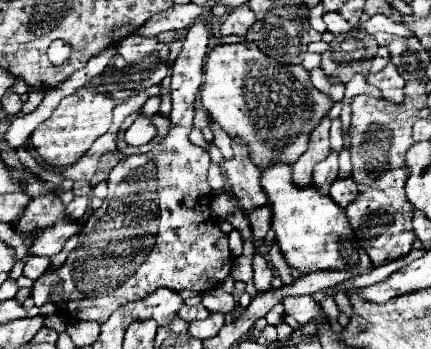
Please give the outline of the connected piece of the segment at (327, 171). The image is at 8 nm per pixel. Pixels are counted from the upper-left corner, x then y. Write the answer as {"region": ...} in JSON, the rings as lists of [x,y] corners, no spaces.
{"region":[[[331,151],[327,155],[327,159],[323,159],[321,163],[317,163],[317,167],[313,169],[313,185],[319,191],[329,193],[329,185],[337,179],[339,167],[337,167],[337,151]]]}

